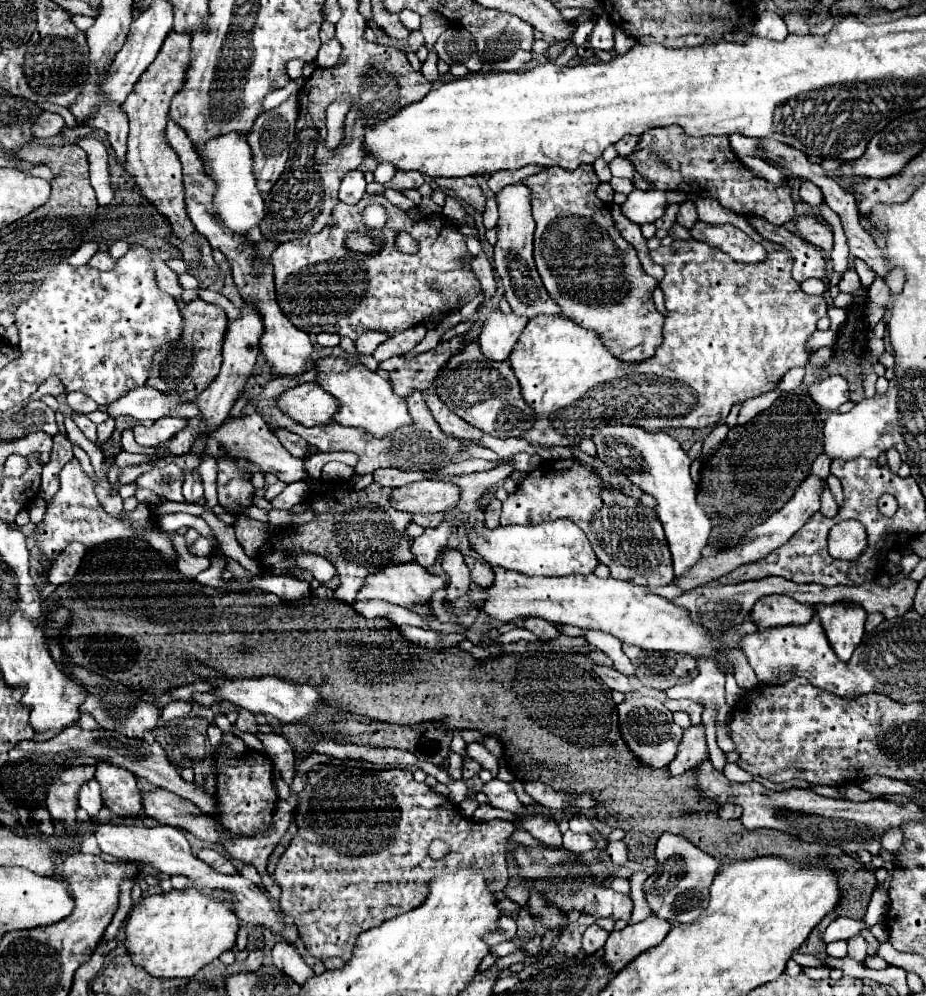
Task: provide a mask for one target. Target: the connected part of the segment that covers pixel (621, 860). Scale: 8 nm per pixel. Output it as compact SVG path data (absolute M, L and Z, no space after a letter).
M623 841L609 843L609 847L607 847L607 855L617 865L627 865L627 853L629 853L629 849L627 849L627 845Z

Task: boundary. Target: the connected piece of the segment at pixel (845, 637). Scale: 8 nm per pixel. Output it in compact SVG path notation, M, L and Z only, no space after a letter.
M819 605L817 615L835 655L841 661L847 661L863 639L863 623L867 613L861 611L861 607Z

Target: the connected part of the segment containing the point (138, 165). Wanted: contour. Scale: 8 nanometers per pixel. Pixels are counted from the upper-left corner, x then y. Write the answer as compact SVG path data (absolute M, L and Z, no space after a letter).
M171 31L169 39L165 39L165 47L161 47L157 59L147 67L147 71L137 81L137 87L133 89L133 93L129 93L129 99L125 99L121 107L129 117L125 169L135 177L135 183L141 189L141 193L149 201L153 201L153 205L159 211L163 211L167 219L171 219L173 235L177 239L177 247L183 253L183 259L197 265L197 261L201 259L201 253L195 237L195 227L189 223L189 217L185 215L185 199L181 191L181 163L173 153L173 149L165 145L165 139L161 139L161 135L165 133L171 99L181 89L181 83L185 81L185 69L189 65L189 53L191 53L189 43L191 43L191 35L177 35L175 31Z

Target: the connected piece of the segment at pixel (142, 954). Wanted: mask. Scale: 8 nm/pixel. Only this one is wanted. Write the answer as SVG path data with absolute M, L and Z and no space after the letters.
M195 885L171 893L161 895L145 895L139 903L135 903L129 913L129 921L125 927L125 945L131 953L133 961L155 977L193 977L203 965L217 959L223 951L231 951L235 947L235 937L239 931L239 917L233 911L233 893L231 891L213 891L211 895L201 893Z

